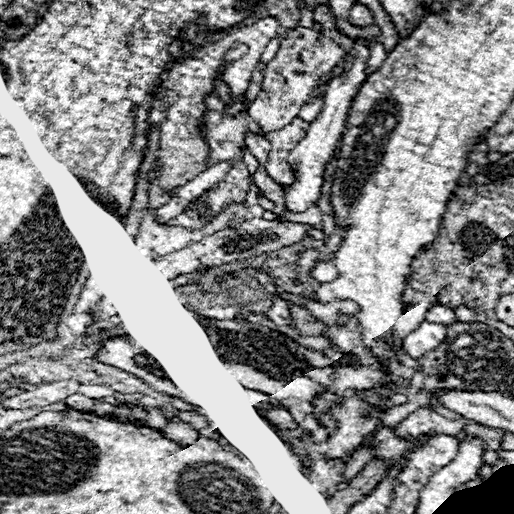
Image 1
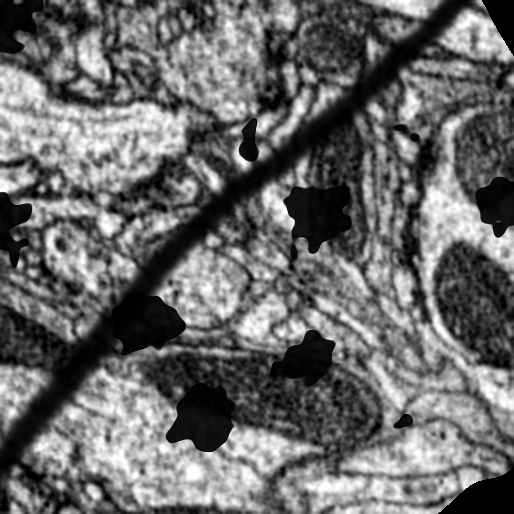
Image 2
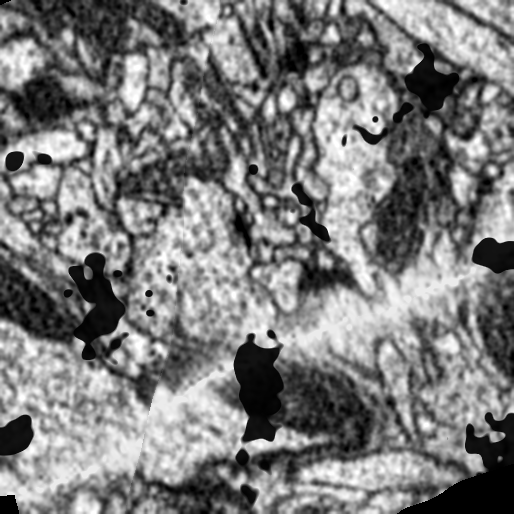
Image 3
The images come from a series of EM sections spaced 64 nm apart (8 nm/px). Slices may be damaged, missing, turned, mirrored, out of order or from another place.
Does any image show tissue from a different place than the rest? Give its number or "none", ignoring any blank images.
none

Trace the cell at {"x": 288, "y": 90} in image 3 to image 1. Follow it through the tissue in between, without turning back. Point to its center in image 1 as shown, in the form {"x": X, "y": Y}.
{"x": 323, "y": 271}

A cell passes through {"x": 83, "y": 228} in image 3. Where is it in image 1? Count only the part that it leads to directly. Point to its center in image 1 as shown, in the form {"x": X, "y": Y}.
{"x": 305, "y": 56}

